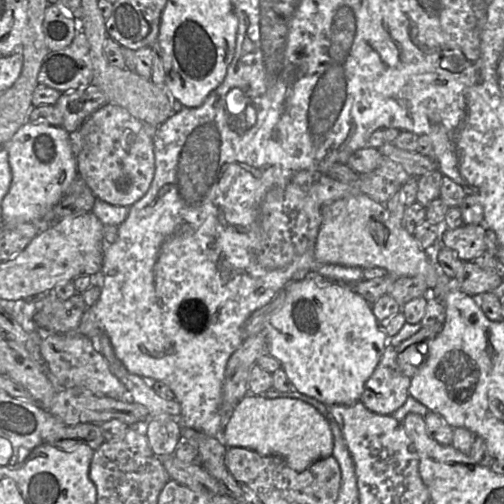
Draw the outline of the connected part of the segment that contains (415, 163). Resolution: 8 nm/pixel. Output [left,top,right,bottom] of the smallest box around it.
[378,143,438,178]

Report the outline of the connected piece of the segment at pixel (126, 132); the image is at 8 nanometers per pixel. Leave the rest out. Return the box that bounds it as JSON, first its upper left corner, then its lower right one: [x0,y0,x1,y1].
[76,103,154,207]

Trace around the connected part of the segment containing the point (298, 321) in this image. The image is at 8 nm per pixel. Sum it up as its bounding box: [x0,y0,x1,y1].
[264,276,391,406]

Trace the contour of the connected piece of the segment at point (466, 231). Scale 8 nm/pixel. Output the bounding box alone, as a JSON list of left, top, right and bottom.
[442,224,486,262]

